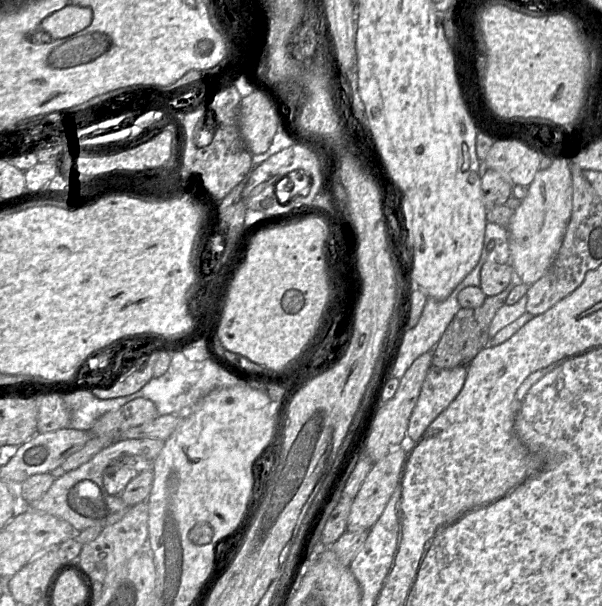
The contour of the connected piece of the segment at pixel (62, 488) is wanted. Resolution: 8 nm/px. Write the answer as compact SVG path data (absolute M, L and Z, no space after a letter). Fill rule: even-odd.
M151 438L127 439L115 442L102 449L91 460L77 469L56 478L49 490L40 499L29 503L30 509L59 517L71 524L79 532L92 526L104 528L112 525L120 521L131 507L120 496L107 493L103 485L105 469L115 459L127 455L139 455L155 461L164 445L165 440Z

